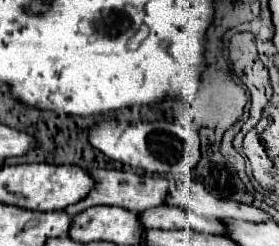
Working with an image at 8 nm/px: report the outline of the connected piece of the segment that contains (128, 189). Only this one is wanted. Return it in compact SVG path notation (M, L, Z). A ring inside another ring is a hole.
M89 170L89 176L93 178L93 190L85 196L85 200L73 204L73 206L67 206L67 214L75 216L91 206L99 206L99 204L107 204L107 206L121 206L125 210L131 210L131 212L143 212L147 208L153 208L153 206L159 206L159 204L165 204L165 198L169 196L169 190L173 188L173 184L167 180L167 178L161 178L161 176L155 176L155 178L149 178L149 176L137 176L135 172L121 172L121 170Z

